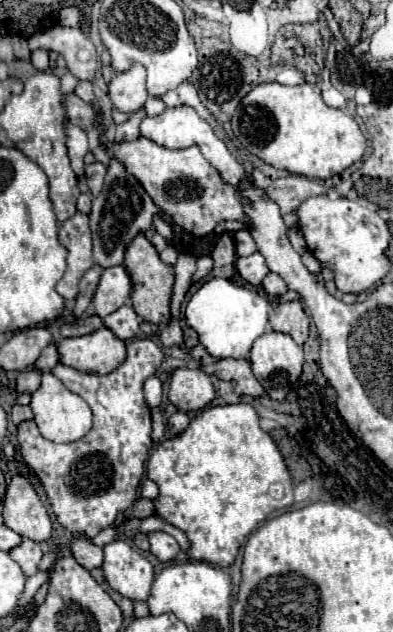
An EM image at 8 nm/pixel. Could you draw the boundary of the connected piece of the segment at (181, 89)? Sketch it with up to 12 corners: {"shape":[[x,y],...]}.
{"shape":[[181,83],[161,97],[167,107],[191,105],[213,125],[213,117],[191,83]]}

